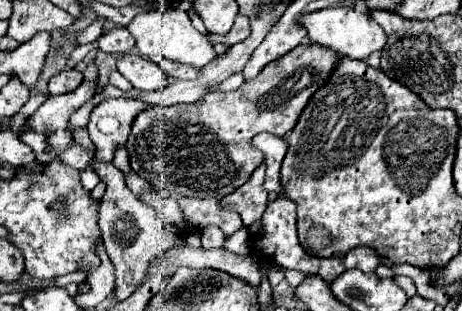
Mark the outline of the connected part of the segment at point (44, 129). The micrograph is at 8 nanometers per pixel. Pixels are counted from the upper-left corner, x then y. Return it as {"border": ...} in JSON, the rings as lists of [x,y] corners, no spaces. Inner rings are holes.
{"border":[[[83,80],[81,86],[69,94],[59,96],[47,96],[47,100],[29,116],[27,124],[33,132],[49,136],[49,132],[55,132],[59,128],[67,128],[69,116],[81,108],[89,98],[93,98],[95,82]]]}

